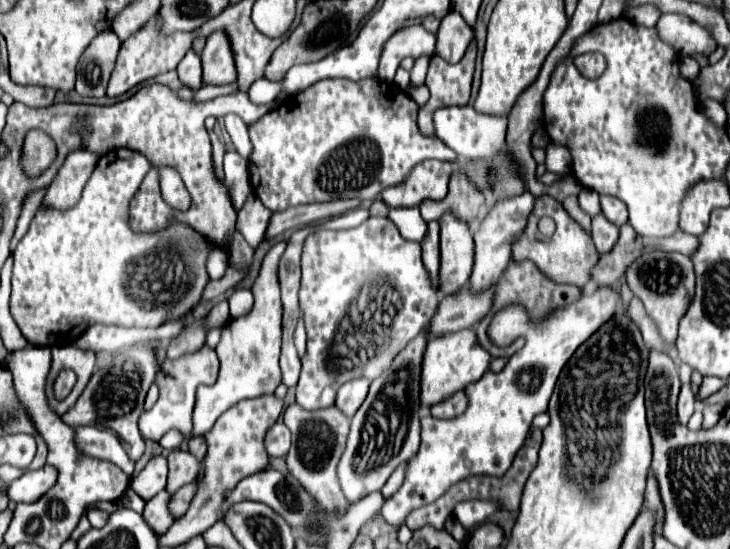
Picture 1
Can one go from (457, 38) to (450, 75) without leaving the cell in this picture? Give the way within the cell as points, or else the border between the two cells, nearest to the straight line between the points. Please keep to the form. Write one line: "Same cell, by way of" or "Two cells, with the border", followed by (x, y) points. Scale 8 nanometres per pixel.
Two cells, with the border (435, 54), (441, 56), (441, 59), (444, 59), (447, 64), (456, 65), (464, 58), (469, 45), (475, 41)

